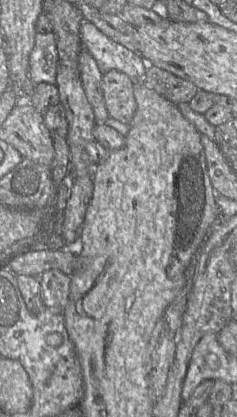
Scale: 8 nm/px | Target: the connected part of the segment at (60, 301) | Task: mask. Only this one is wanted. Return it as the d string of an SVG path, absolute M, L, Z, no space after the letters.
M57 269L45 271L39 277L44 305L55 314L61 314L69 301L71 276Z

